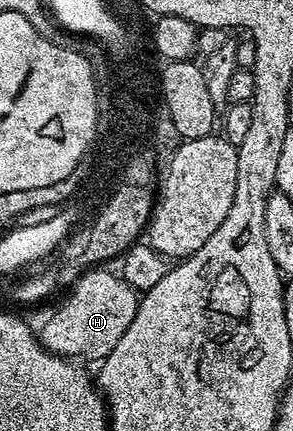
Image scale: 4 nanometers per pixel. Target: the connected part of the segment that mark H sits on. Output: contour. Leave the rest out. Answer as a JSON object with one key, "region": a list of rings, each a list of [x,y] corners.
{"region":[[[111,269],[84,270],[70,288],[69,294],[71,296],[44,321],[43,331],[41,330],[41,342],[47,350],[72,361],[78,359],[102,361],[107,358],[109,353],[113,353],[113,345],[117,345],[117,341],[121,341],[125,329],[129,329],[129,324],[133,322],[133,317],[139,308],[140,296],[123,280],[122,274],[115,272],[114,275],[113,272],[107,270]]]}

